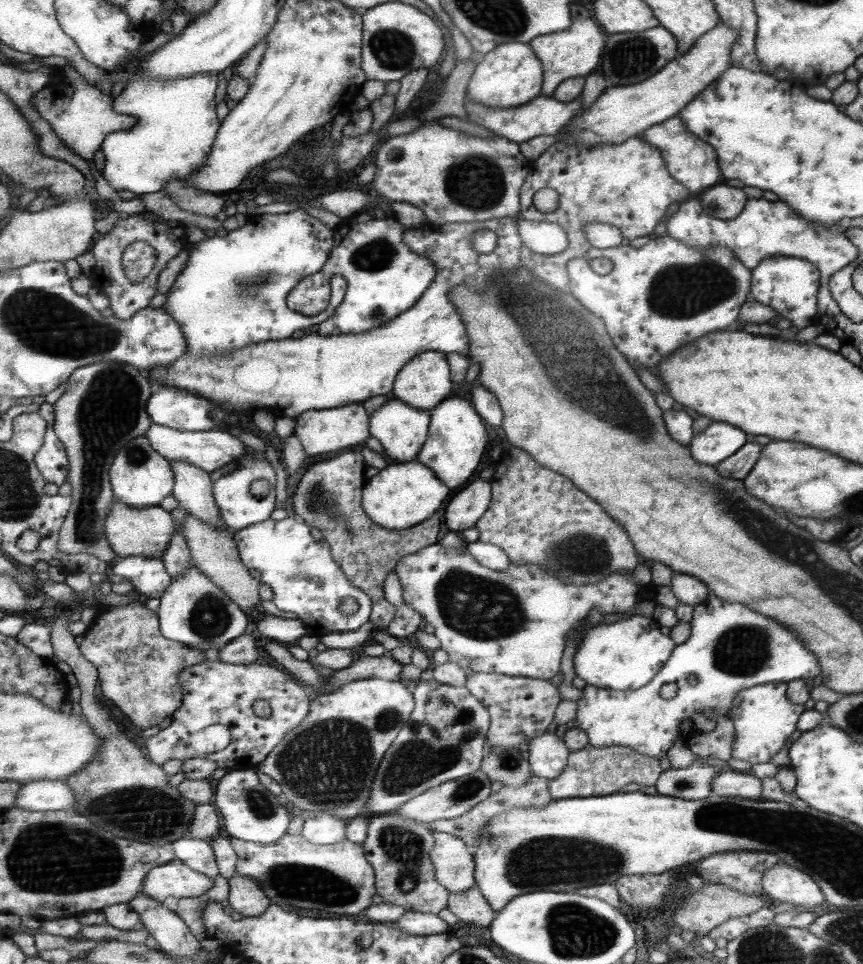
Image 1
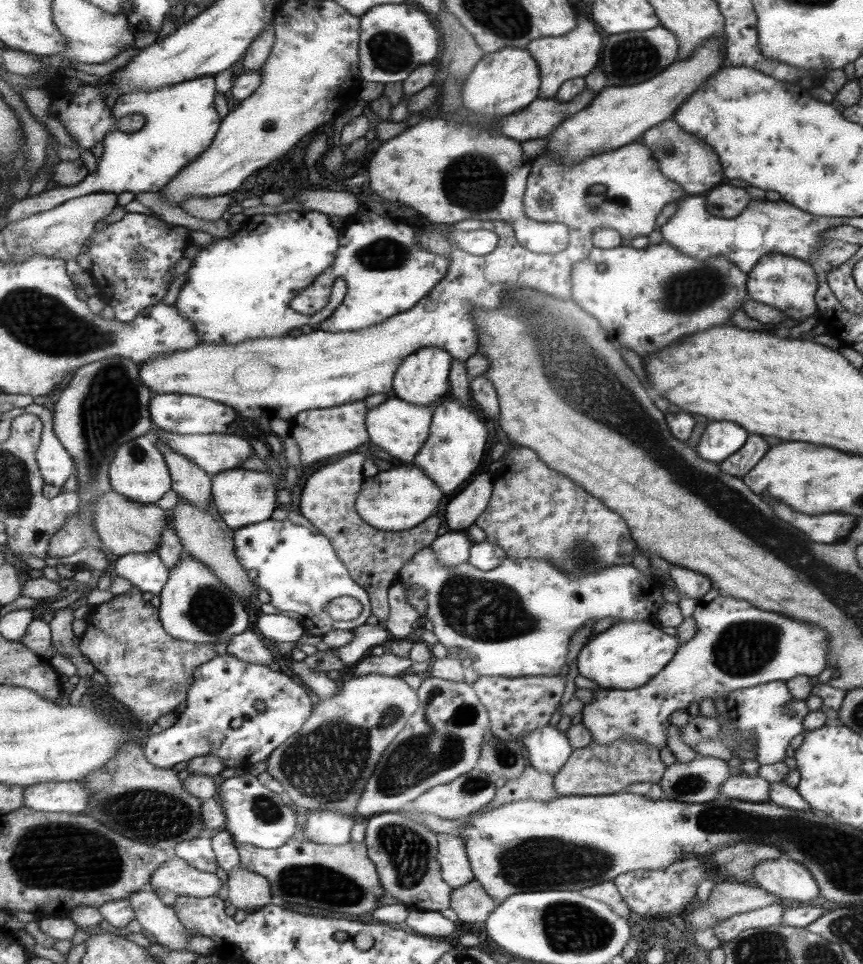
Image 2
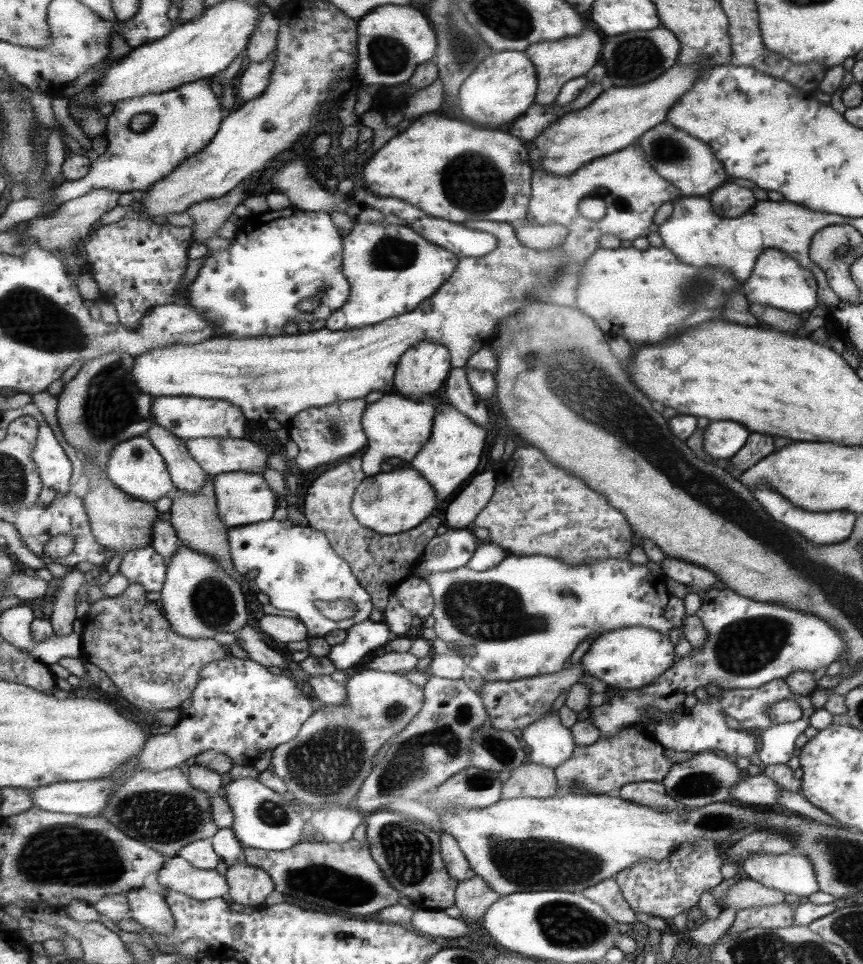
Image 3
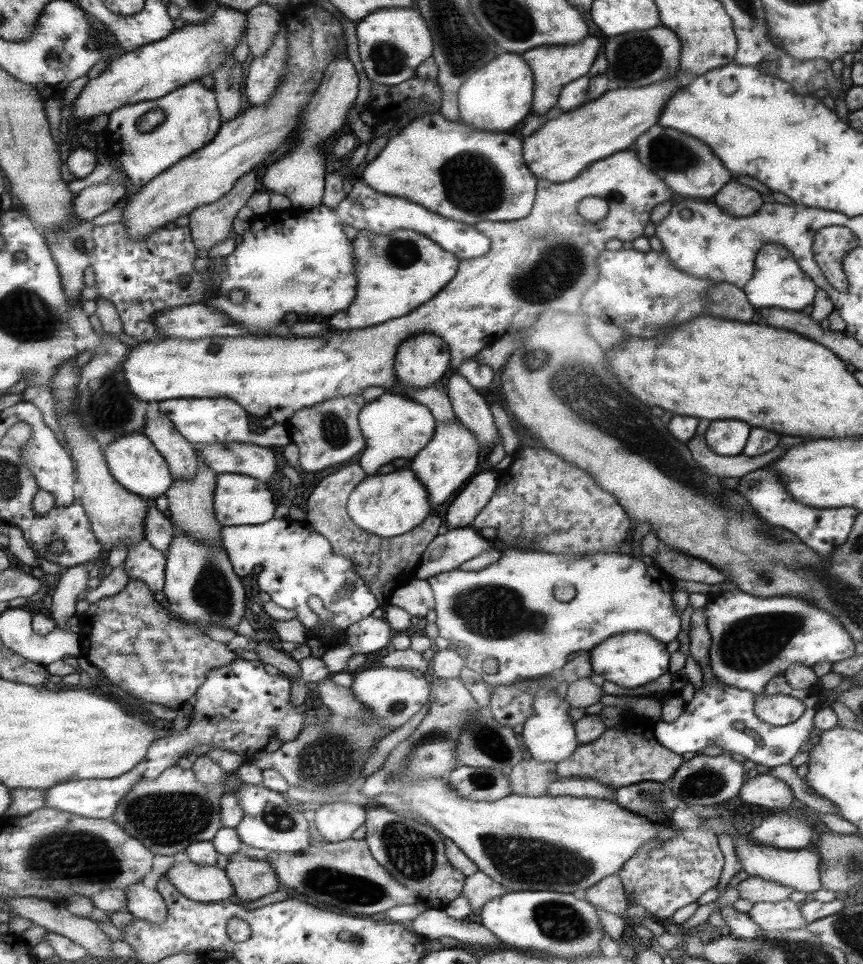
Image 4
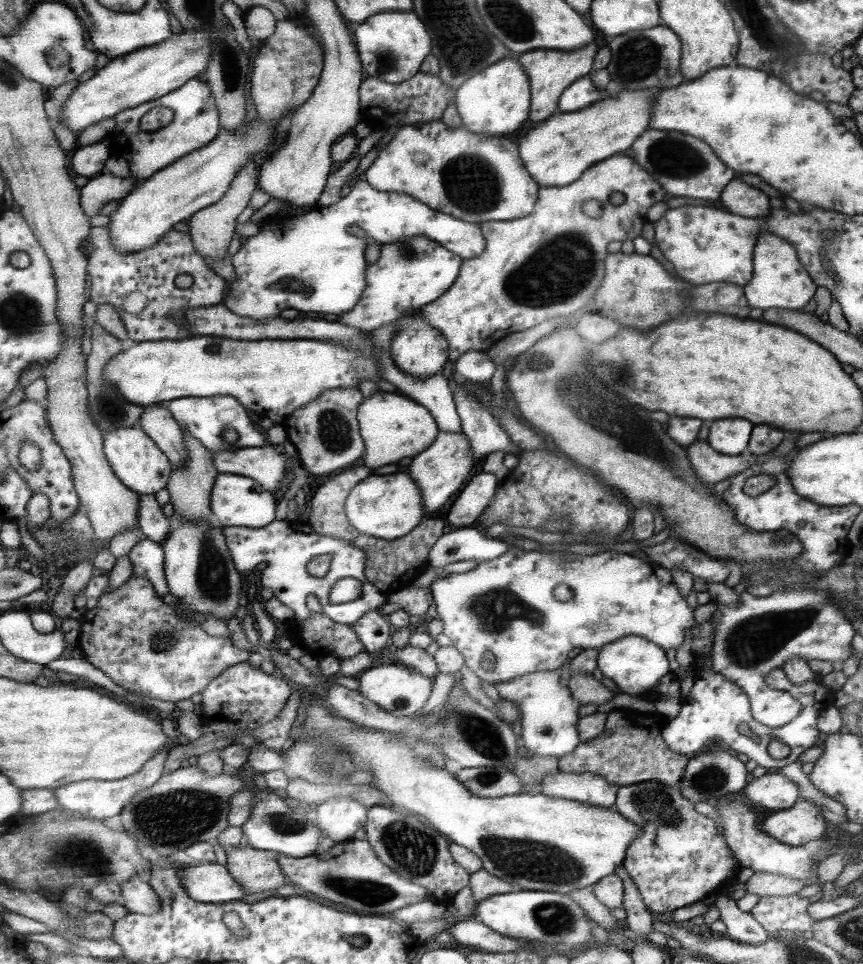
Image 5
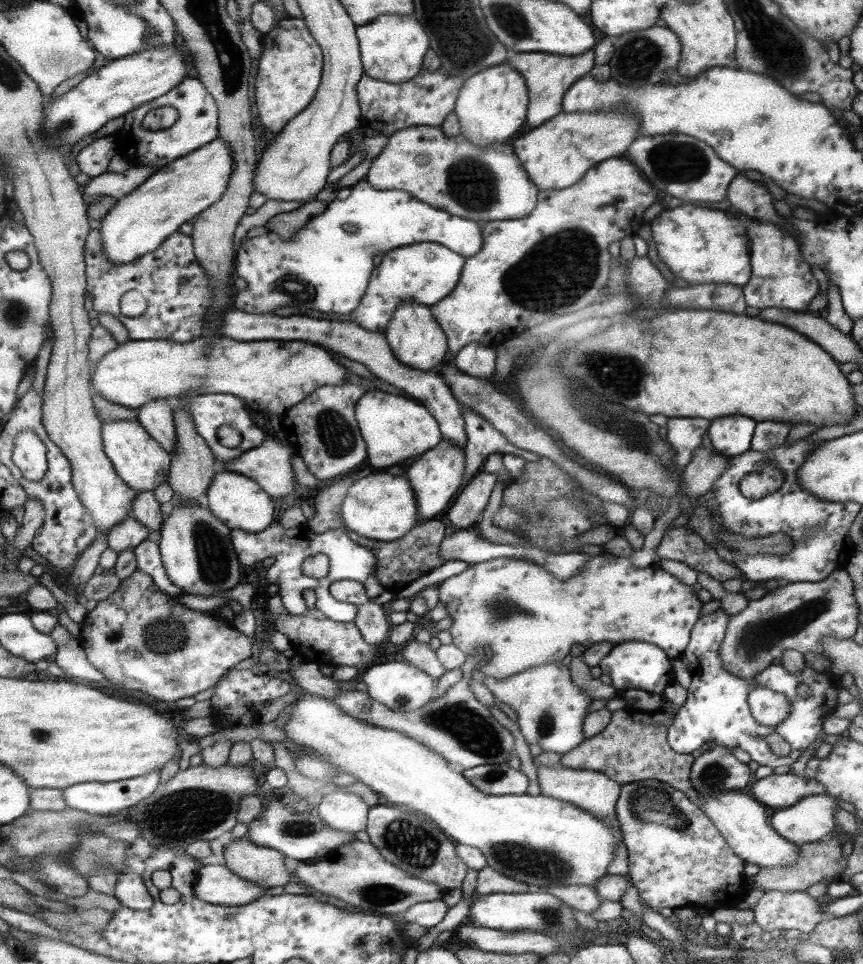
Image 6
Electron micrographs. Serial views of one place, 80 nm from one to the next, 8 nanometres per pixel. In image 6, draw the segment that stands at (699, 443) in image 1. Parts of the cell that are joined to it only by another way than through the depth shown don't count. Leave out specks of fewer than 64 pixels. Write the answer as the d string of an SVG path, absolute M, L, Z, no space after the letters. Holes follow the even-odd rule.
M727 416L711 422L707 428L712 449L726 458L737 456L750 448L755 422L745 416Z

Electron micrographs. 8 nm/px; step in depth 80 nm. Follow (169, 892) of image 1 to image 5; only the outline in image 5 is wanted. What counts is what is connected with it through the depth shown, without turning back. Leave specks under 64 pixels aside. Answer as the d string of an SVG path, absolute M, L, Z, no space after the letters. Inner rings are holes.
M200 863L200 865L183 866L178 876L182 877L182 885L189 892L195 901L202 901L204 904L227 904L231 902L249 901L250 897L246 894L246 888L235 880L230 873L230 869L219 863Z

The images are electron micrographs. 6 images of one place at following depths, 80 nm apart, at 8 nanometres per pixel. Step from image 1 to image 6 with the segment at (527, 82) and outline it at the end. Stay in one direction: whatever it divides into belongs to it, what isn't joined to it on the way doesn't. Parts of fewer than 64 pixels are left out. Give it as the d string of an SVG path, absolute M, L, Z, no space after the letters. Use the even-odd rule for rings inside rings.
M507 62L472 74L462 82L454 102L454 113L460 124L460 134L469 144L488 147L489 144L503 144L507 138L521 128L525 112L529 107L529 92L523 78Z

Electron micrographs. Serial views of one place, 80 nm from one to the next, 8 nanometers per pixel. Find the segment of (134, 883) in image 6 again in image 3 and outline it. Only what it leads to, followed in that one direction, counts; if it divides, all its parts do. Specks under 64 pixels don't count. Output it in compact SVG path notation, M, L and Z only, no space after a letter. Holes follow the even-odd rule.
M143 887L130 890L128 900L131 917L148 931L172 934L178 926L166 899L161 894Z

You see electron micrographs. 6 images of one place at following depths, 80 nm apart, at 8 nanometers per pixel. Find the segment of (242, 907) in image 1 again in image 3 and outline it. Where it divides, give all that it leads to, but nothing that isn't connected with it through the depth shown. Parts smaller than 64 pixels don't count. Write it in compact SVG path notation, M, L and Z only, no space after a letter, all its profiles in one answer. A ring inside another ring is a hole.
M245 860L231 866L226 874L234 906L264 907L275 898L275 883L271 875L262 868L247 864Z

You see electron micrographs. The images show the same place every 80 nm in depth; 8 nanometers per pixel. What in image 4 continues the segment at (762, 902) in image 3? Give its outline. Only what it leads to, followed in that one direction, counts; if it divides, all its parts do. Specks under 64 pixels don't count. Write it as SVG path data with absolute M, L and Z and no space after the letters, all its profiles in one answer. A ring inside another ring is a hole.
M747 877L734 886L739 900L745 900L753 905L759 902L779 903L788 899L792 888L781 886L770 880L757 877Z

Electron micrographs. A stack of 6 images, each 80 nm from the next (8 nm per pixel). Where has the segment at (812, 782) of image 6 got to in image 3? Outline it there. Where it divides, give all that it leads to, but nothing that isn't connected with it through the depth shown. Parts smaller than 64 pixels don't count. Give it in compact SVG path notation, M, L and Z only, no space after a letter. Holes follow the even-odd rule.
M759 773L737 780L730 788L729 793L730 798L737 800L737 802L743 802L743 804L775 808L778 788L779 786L770 778Z

